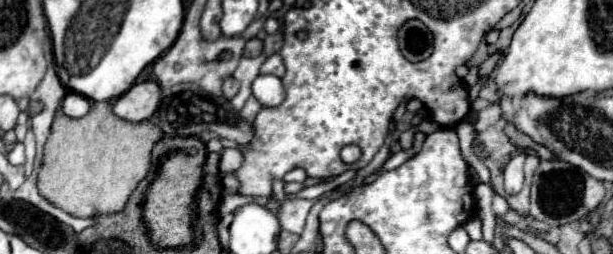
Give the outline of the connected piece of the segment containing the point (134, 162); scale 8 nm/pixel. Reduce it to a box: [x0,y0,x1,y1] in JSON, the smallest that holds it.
[39,101,161,217]

